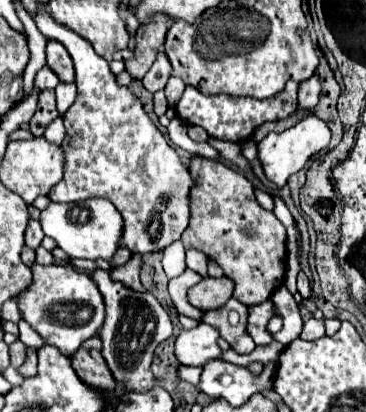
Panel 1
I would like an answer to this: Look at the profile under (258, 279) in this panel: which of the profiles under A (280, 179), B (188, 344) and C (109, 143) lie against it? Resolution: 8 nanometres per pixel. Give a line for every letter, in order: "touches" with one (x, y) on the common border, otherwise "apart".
A: apart
B: apart
C: touches (188, 199)

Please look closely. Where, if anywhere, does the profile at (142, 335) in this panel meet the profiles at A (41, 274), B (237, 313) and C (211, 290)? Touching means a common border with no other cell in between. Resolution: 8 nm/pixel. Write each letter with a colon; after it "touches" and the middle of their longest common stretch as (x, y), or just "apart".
A: touches (103, 299)
B: apart
C: apart

